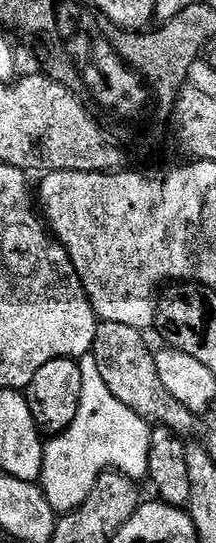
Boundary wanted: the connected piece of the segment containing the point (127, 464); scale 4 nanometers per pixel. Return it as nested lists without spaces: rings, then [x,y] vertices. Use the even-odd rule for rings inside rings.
[[[87,356],[78,362],[82,373],[82,391],[80,392],[80,408],[76,420],[62,434],[53,435],[42,447],[42,476],[40,485],[46,494],[48,504],[59,515],[69,514],[71,510],[80,508],[98,482],[98,477],[107,472],[126,474],[135,480],[142,480],[149,475],[148,452],[150,451],[151,423],[146,422],[131,408],[126,408],[108,392],[108,384],[104,384],[104,376],[100,376],[100,368],[93,356]]]

